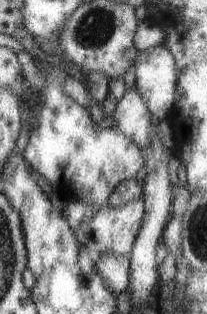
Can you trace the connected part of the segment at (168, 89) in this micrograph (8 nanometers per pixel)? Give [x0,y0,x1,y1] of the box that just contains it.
[135,45,177,120]

